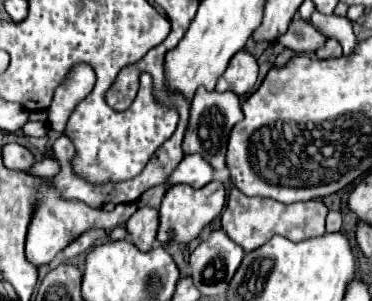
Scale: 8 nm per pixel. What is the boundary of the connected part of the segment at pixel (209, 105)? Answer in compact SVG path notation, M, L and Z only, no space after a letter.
M199 88L195 92L193 102L191 102L191 112L189 112L189 124L187 132L183 138L183 152L185 154L201 154L213 170L225 168L225 152L227 152L227 140L231 128L243 120L241 112L241 102L233 92L207 92L205 88Z

